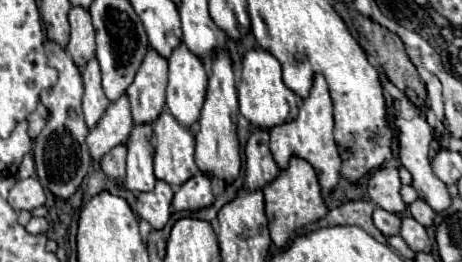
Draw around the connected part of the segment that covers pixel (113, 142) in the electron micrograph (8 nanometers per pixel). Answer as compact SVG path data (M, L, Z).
M121 96L105 110L99 124L89 132L87 136L89 156L95 162L101 162L101 158L109 154L111 148L119 144L127 144L131 130L133 130L133 120L129 110L129 100L127 96Z

